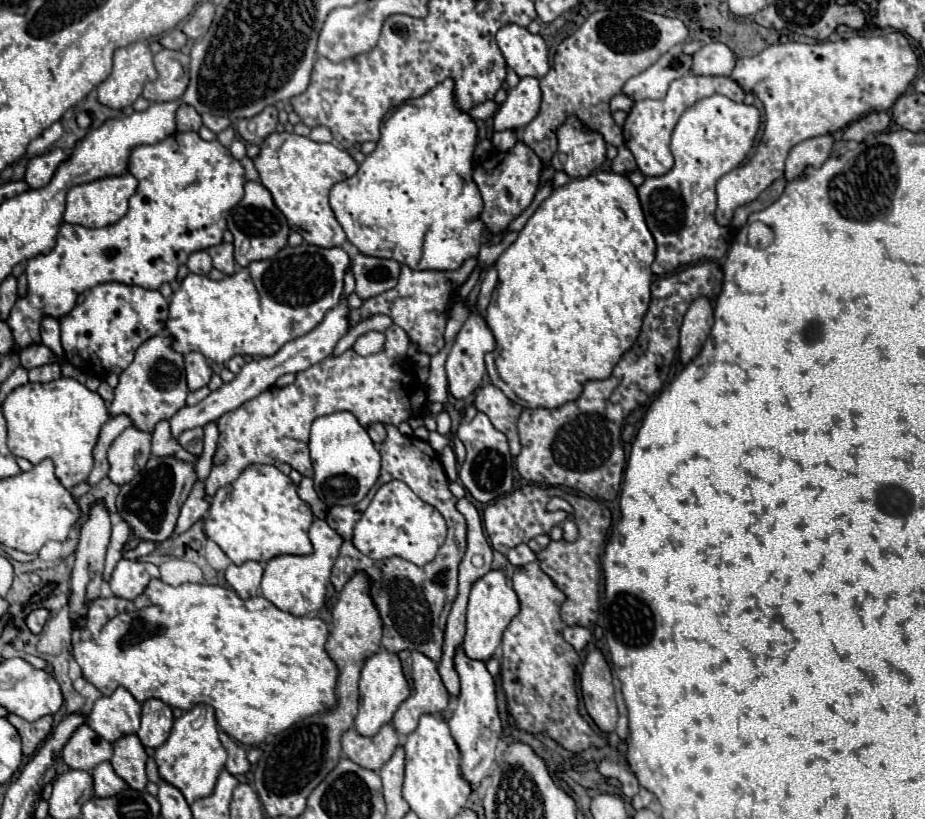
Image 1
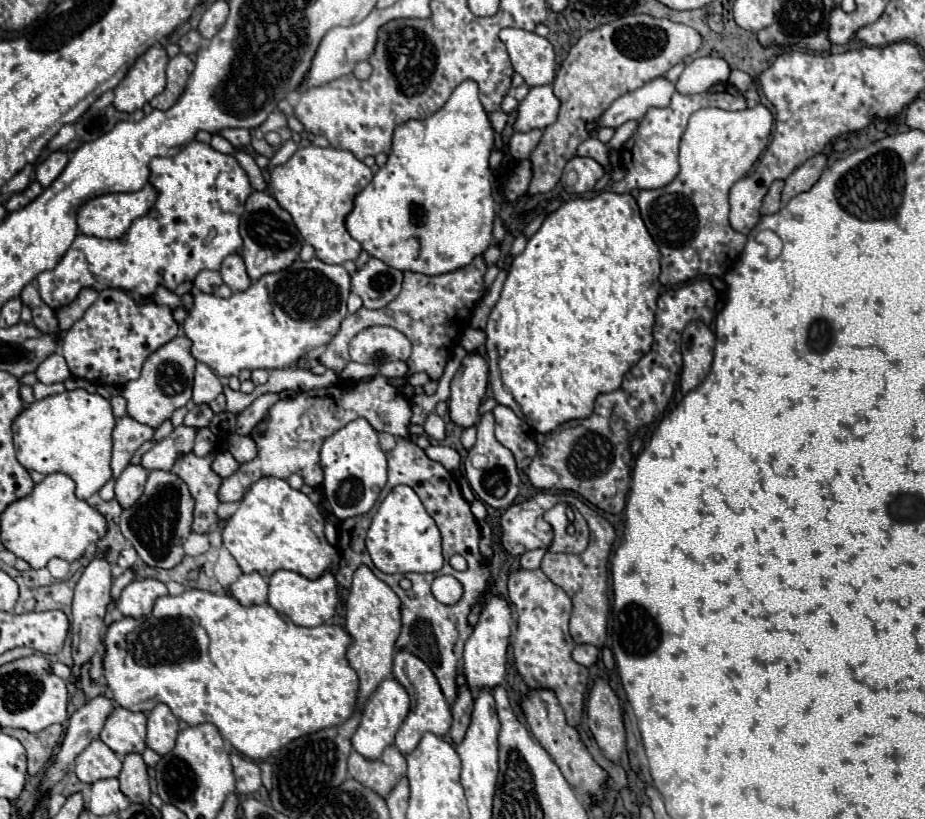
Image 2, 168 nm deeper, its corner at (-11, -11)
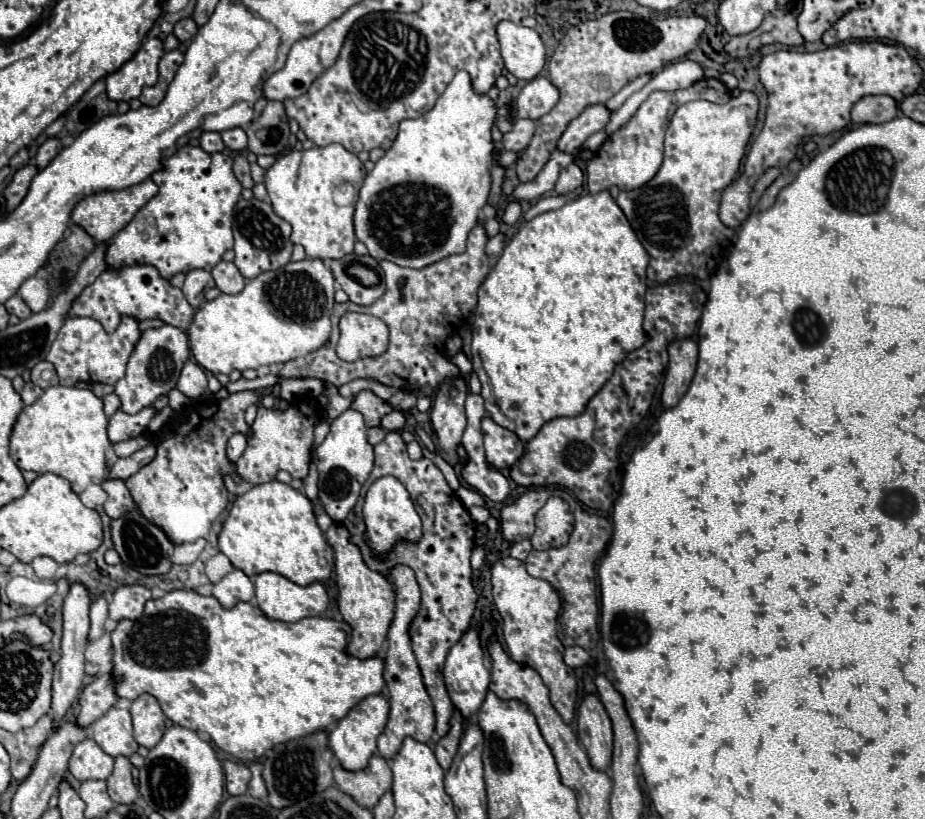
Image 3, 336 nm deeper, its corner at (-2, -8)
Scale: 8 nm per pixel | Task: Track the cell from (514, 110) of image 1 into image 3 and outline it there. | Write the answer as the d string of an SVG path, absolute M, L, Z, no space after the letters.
M536 77L528 81L516 99L516 117L540 119L558 103L558 89L546 79Z

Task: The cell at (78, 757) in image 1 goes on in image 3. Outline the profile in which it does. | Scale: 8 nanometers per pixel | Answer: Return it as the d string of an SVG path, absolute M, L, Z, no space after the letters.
M86 737L80 741L70 757L70 773L78 781L88 779L106 779L114 769L114 759L108 757L94 739Z

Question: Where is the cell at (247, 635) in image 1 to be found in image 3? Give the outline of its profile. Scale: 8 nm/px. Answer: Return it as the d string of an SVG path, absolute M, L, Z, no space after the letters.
M176 589L176 591L170 591L166 593L164 597L160 599L150 599L146 603L146 609L144 609L144 615L136 621L130 621L130 619L122 619L116 629L112 631L112 647L114 647L114 657L112 657L112 677L114 677L114 683L116 683L116 695L118 697L124 697L124 699L130 699L134 701L136 697L140 697L142 693L150 693L158 699L164 715L174 721L176 725L182 725L186 729L192 729L192 731L202 731L202 733L208 733L212 737L212 741L218 745L218 749L234 755L236 759L242 759L242 761L254 761L258 757L264 755L266 749L272 749L274 745L278 743L284 743L284 741L290 741L290 739L298 739L298 737L304 737L304 735L310 735L314 731L320 731L320 729L328 729L328 727L334 727L334 723L338 723L352 707L356 707L364 697L368 695L376 695L384 689L384 677L382 677L382 669L384 669L384 661L374 657L374 659L366 659L366 661L360 661L360 659L354 659L354 657L348 657L344 653L344 647L346 643L350 641L350 627L344 623L344 621L334 621L334 619L322 619L322 617L306 617L302 621L296 621L296 623L284 623L284 621L274 621L274 619L268 619L262 609L258 607L252 607L250 603L236 603L232 609L224 609L216 597L204 597L204 595L198 595L196 591L192 589Z

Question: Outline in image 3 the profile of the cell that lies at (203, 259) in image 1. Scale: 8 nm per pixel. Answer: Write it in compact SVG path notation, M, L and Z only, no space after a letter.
M192 269L190 273L186 273L186 281L184 281L182 291L184 291L188 303L190 303L194 309L198 309L200 303L202 303L204 291L210 289L210 287L214 287L212 275L210 275L208 271L204 271L204 269Z

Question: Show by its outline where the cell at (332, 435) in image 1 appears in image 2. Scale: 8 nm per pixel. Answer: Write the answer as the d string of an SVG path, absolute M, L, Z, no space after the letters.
M357 418L349 422L345 428L337 430L323 442L321 448L321 466L325 472L323 492L327 496L331 512L339 518L351 518L365 514L373 508L381 488L387 482L387 458L379 448L377 432L365 418Z

